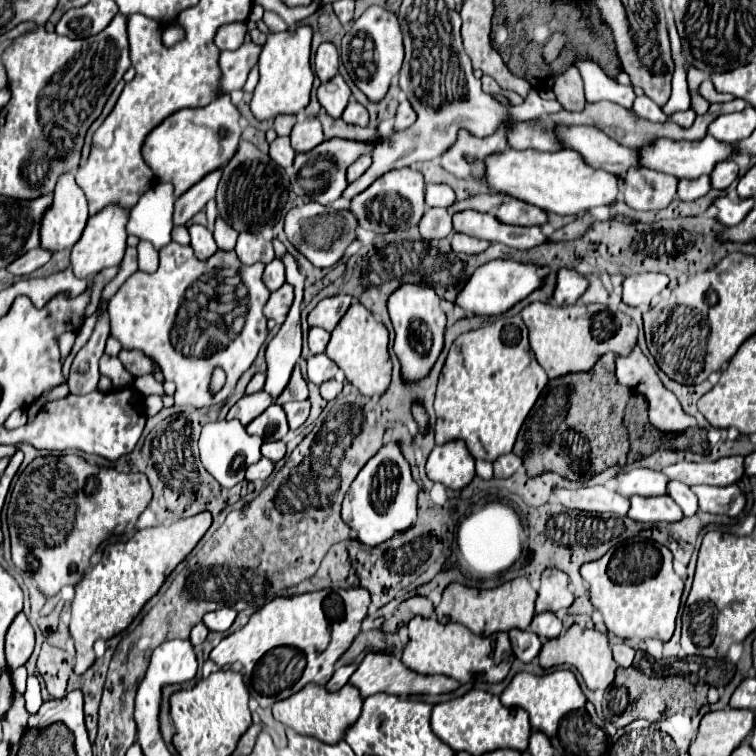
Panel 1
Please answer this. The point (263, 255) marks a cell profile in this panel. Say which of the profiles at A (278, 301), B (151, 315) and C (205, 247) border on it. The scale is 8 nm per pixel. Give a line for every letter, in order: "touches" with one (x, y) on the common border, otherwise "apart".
A: apart
B: touches (244, 263)
C: apart

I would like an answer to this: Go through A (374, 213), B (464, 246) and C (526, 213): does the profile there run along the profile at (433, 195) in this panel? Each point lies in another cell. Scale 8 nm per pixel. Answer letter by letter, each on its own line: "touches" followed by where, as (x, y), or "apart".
A: touches (424, 196)
B: apart
C: apart

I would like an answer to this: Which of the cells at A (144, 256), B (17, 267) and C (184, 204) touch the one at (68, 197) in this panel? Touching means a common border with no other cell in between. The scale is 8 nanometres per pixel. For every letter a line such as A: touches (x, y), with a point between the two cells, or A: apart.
A: apart
B: touches (46, 248)
C: apart

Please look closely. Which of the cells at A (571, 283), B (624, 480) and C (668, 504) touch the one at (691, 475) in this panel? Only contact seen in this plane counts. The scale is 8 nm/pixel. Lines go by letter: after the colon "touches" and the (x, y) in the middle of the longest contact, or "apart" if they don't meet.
A: apart
B: touches (666, 475)
C: apart

